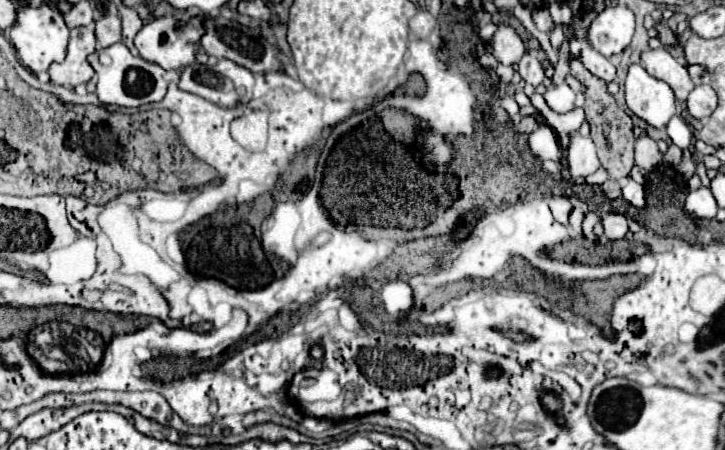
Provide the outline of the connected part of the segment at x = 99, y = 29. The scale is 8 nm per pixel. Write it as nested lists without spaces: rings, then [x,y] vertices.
[[[112,14],[100,16],[96,20],[96,40],[98,40],[98,46],[100,48],[108,48],[108,46],[120,42],[122,40],[120,18],[118,16],[112,16]]]

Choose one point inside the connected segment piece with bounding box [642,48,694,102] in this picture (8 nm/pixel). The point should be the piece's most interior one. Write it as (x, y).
(661, 64)

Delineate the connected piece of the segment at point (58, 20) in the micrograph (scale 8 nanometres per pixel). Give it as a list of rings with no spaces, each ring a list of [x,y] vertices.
[[[42,4],[40,8],[20,6],[18,8],[18,20],[16,20],[14,28],[8,32],[8,36],[18,50],[20,62],[26,68],[30,68],[34,74],[38,74],[38,72],[48,70],[52,62],[62,62],[66,58],[70,30],[66,28],[66,24],[62,20],[62,12],[56,8],[50,8],[48,4]]]

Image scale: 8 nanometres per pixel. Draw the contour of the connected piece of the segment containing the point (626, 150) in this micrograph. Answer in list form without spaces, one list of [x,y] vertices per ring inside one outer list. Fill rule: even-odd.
[[[570,54],[570,74],[576,80],[580,80],[584,84],[584,88],[586,88],[586,92],[584,92],[584,96],[586,96],[584,112],[586,112],[586,122],[590,124],[590,138],[596,144],[602,168],[614,180],[622,180],[622,178],[630,176],[630,170],[634,166],[634,136],[632,136],[634,124],[632,124],[630,116],[606,92],[606,82],[596,78],[596,76],[592,76],[574,54]]]

